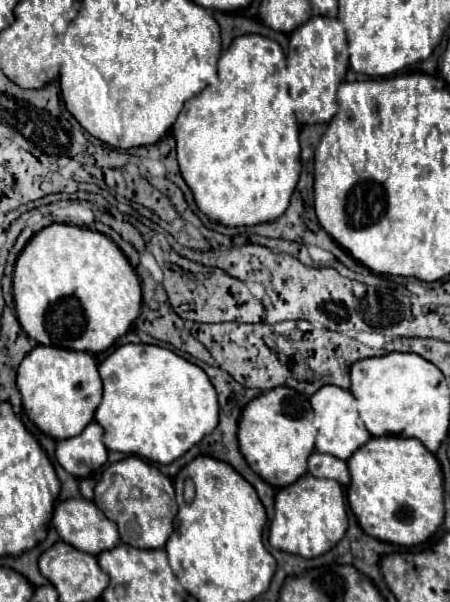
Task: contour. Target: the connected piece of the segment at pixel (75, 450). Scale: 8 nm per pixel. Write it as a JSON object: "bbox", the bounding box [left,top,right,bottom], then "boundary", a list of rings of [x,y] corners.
{"bbox":[56,422,108,478],"boundary":[[[90,422],[78,436],[58,440],[56,460],[66,472],[76,478],[86,478],[96,472],[108,460],[100,424]]]}

